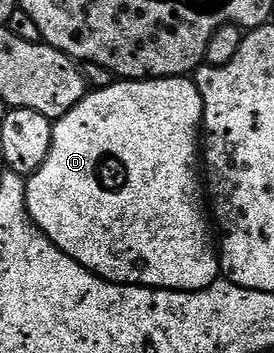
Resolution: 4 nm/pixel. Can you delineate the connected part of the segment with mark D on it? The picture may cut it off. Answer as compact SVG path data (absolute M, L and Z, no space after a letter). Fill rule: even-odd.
M189 77L164 79L130 79L114 81L107 89L93 89L81 98L61 119L53 123L51 149L34 175L25 184L27 209L38 229L67 257L79 261L83 269L95 273L108 283L126 283L132 287L161 287L164 291L205 291L218 282L221 261L215 239L209 236L211 219L207 214L207 199L203 194L203 179L199 174L199 140L203 135L203 101L196 82Z

